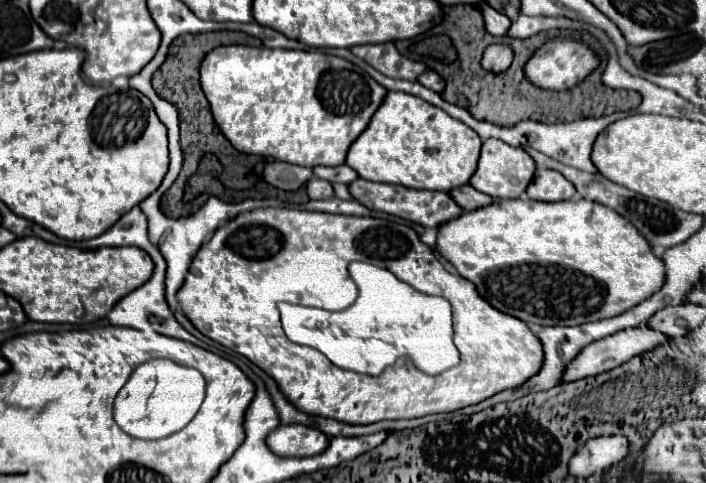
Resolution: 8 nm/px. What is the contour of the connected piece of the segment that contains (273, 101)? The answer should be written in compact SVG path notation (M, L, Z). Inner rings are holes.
M254 46L214 48L202 62L200 84L218 128L236 150L308 168L318 164L340 166L346 160L350 144L368 128L374 112L388 94L370 74L344 58L312 50L270 50Z

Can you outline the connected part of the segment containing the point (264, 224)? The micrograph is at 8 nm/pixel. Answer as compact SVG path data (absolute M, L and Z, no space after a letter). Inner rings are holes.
M262 208L238 214L226 226L218 228L212 240L198 250L186 276L186 282L178 292L180 306L184 308L190 322L204 336L252 360L258 368L262 368L268 376L276 380L282 394L298 410L314 416L334 418L346 424L372 424L380 420L422 418L436 412L454 412L478 404L502 390L522 386L526 378L532 378L542 368L542 342L528 328L528 324L494 310L486 300L482 300L482 296L478 294L478 290L474 290L474 284L470 280L446 272L446 268L434 256L432 248L426 246L410 226L382 218L324 214L326 212L306 212L290 208ZM354 260L364 260L368 264L388 268L402 282L410 282L416 290L448 298L452 304L454 344L462 354L460 364L438 376L424 376L410 364L394 364L386 368L380 376L368 376L336 368L318 350L290 342L280 326L278 302L314 306L332 312L344 310L358 296L354 280L348 274L348 264Z

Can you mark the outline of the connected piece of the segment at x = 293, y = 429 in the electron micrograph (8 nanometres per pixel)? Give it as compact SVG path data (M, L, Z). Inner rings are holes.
M288 424L278 426L268 436L268 446L278 456L316 456L326 450L330 438L314 426L304 424Z

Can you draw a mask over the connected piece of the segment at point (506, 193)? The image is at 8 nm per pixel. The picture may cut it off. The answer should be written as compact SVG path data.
M486 140L482 144L478 168L470 178L470 184L476 190L490 194L494 198L520 198L520 194L534 178L534 170L536 170L536 162L530 158L530 154L524 152L524 148L512 148L502 140Z

